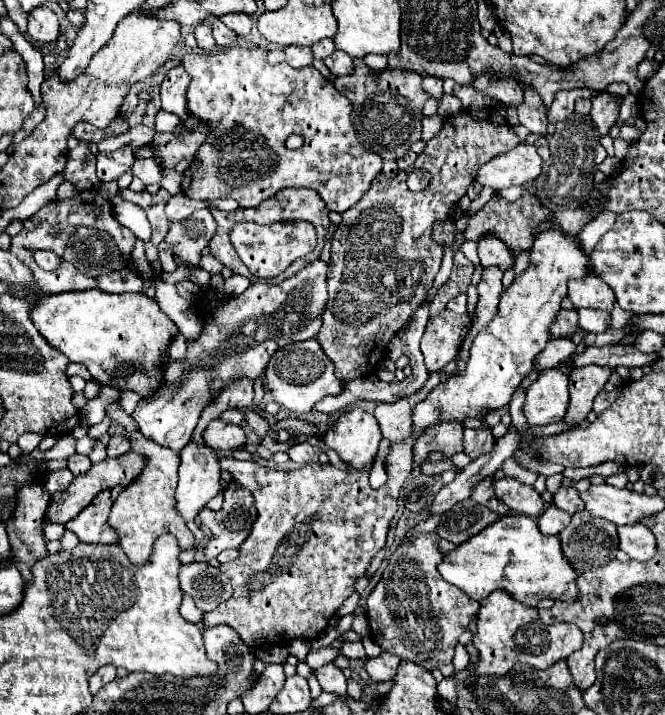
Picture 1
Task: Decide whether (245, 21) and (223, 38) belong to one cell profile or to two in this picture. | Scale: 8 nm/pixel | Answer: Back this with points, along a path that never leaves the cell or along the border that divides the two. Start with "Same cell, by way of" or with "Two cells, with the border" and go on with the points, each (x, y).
Two cells, with the border (220, 18), (221, 22), (223, 22), (223, 24), (228, 29), (231, 29), (233, 32), (236, 32), (240, 39)

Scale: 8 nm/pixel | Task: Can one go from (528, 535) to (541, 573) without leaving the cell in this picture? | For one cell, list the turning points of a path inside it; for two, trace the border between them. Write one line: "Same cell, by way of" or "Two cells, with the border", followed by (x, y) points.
Same cell, by way of (522, 551)

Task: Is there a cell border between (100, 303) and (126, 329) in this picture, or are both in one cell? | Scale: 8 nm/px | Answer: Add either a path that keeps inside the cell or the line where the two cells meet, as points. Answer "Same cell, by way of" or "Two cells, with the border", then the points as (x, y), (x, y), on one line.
Same cell, by way of (112, 317)

